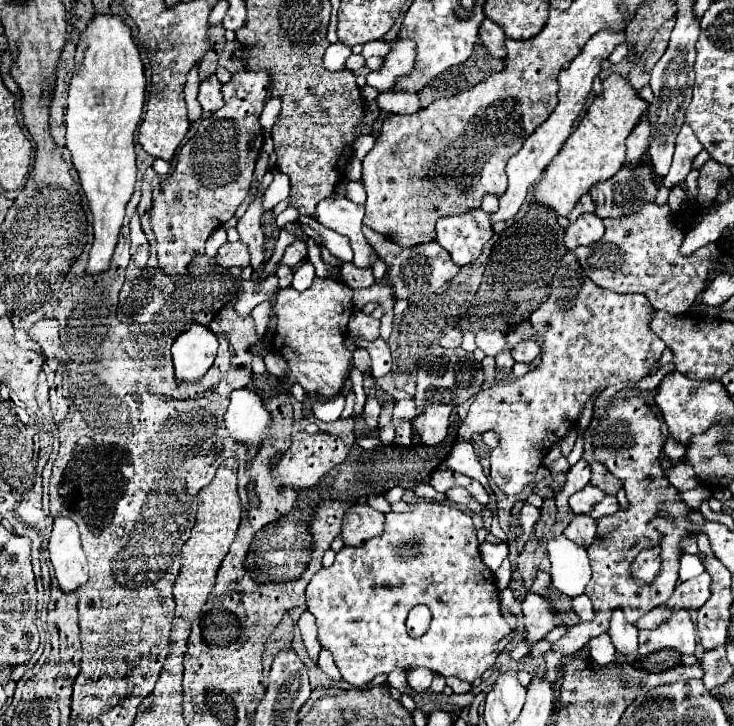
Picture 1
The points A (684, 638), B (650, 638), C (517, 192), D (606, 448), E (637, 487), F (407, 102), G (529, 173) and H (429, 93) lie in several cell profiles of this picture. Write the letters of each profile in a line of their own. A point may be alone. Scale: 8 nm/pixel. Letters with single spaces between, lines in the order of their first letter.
A B
C G
D E
F
H

